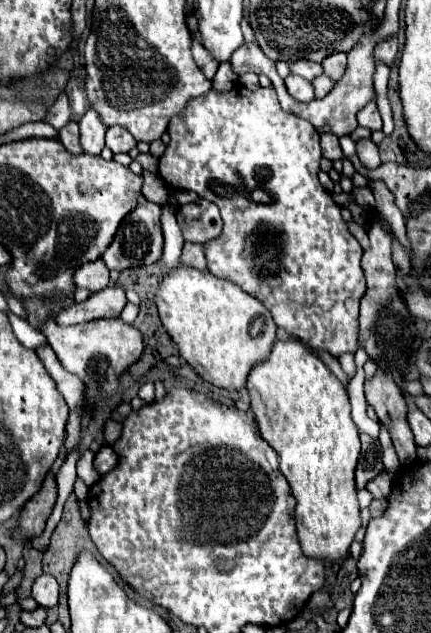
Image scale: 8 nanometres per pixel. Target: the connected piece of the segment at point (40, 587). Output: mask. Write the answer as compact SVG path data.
M51 575L37 577L33 583L33 589L31 589L31 597L43 607L55 607L59 601L59 585L57 585L55 577L51 577Z

